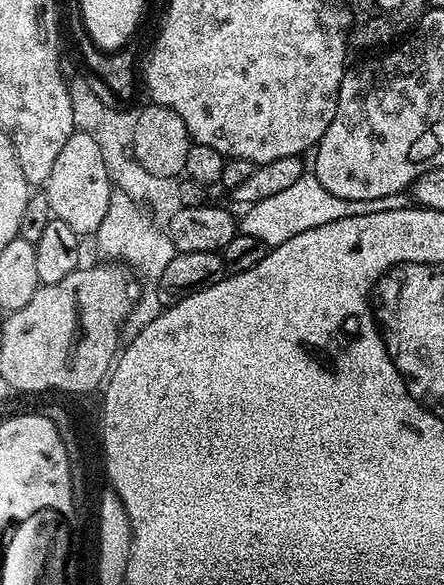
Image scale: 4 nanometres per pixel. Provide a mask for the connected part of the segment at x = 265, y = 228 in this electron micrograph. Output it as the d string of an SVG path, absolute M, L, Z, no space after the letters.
M306 172L295 180L295 184L291 184L291 188L248 207L245 215L240 215L239 230L272 248L291 240L291 236L299 236L299 232L311 232L311 228L323 228L323 224L347 220L351 216L367 216L371 212L381 212L381 206L369 200L343 200L343 196L334 196L323 188L323 184L319 184L316 174Z

